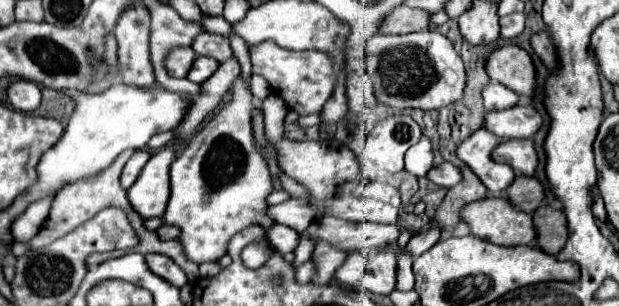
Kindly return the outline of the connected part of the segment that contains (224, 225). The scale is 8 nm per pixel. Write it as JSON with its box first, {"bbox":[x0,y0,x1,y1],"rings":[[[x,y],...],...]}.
{"bbox":[163,75,273,263],"rings":[[[239,75],[233,83],[233,97],[231,101],[207,123],[201,127],[201,131],[191,137],[187,147],[175,157],[169,169],[171,177],[171,197],[167,211],[163,215],[165,223],[181,227],[181,237],[179,241],[185,247],[185,253],[189,253],[189,259],[195,263],[205,263],[205,261],[217,261],[227,253],[229,239],[245,229],[249,223],[261,223],[265,229],[269,229],[269,223],[273,223],[265,215],[265,197],[273,191],[269,167],[265,159],[261,157],[259,149],[253,145],[253,135],[251,135],[251,83],[243,75]]]}

